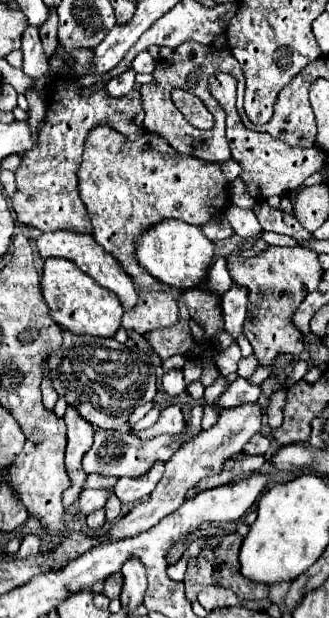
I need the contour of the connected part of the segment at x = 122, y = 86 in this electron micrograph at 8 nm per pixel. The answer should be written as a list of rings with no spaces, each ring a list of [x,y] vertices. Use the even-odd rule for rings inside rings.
[[[128,70],[128,72],[112,78],[112,80],[106,84],[108,96],[112,96],[112,98],[122,98],[122,96],[126,96],[126,94],[134,88],[134,76],[136,76],[136,72],[134,72],[134,70]]]

